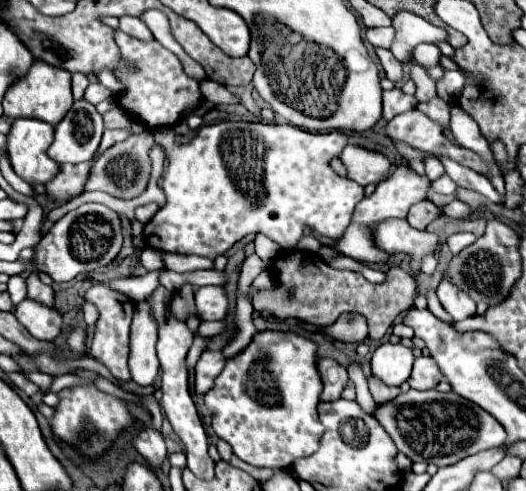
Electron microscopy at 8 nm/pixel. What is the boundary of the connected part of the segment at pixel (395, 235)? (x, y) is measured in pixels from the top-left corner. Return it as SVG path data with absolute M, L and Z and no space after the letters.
M386 219L374 227L372 239L376 247L388 255L404 253L410 257L412 275L420 273L422 259L436 251L438 235L430 231L414 229L406 219Z

